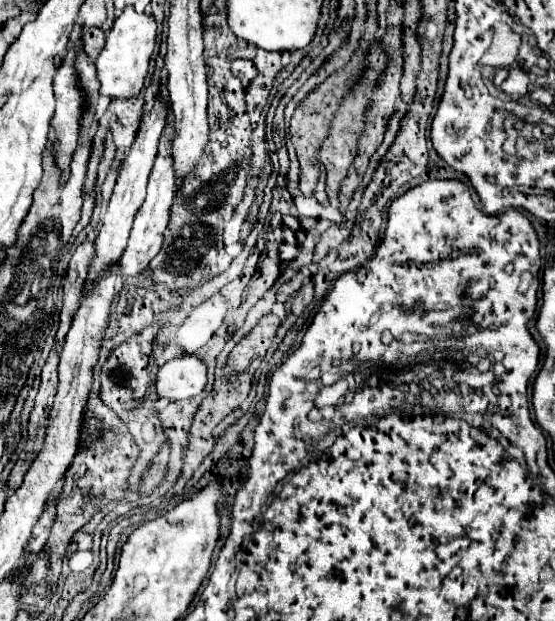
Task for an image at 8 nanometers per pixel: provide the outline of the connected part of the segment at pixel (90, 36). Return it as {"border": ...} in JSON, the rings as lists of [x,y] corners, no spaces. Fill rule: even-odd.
{"border":[[[90,27],[90,29],[84,29],[84,51],[86,51],[86,55],[94,61],[98,55],[100,55],[100,51],[104,49],[104,33],[102,33],[102,29],[100,27]]]}

